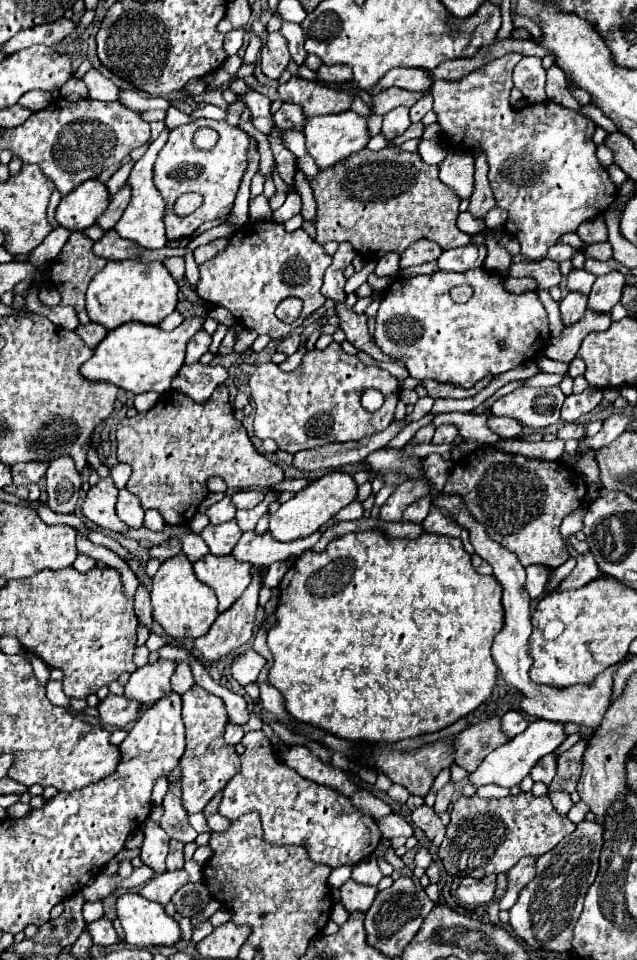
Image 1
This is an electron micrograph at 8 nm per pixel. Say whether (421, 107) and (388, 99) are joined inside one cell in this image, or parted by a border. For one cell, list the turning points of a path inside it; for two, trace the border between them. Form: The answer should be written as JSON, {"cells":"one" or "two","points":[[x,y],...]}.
{"cells":"two","points":[[409,109],[412,108],[412,106],[414,106],[414,104],[416,104],[418,100],[421,100],[426,94],[429,93]]}

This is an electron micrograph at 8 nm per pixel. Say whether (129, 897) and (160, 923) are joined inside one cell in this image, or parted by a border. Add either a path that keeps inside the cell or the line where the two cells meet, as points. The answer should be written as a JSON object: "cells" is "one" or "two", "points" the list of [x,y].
{"cells":"one","points":[[143,913]]}

